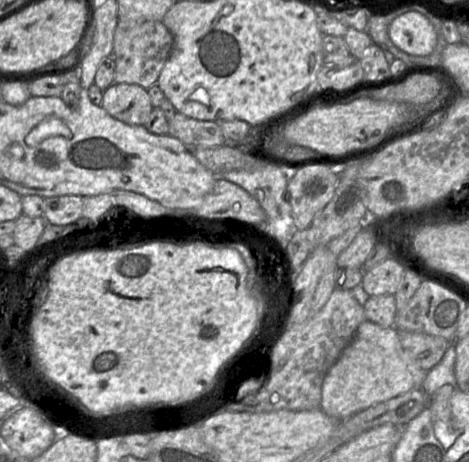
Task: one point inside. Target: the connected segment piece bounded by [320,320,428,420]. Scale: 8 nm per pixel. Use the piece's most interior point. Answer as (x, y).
(373, 368)

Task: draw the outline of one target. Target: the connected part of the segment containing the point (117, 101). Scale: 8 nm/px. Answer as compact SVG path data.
M112 83L103 91L101 106L121 122L143 126L153 109L148 90L128 83Z

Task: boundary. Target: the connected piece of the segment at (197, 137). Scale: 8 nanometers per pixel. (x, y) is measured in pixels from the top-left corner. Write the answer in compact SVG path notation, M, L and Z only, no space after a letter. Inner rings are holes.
M179 112L169 120L168 135L179 139L185 146L196 147L220 147L226 140L216 121L200 121Z

